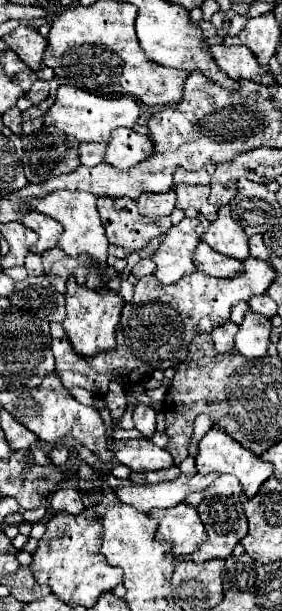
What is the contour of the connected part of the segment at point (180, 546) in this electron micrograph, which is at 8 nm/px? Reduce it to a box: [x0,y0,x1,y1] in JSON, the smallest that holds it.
[149,503,207,555]

